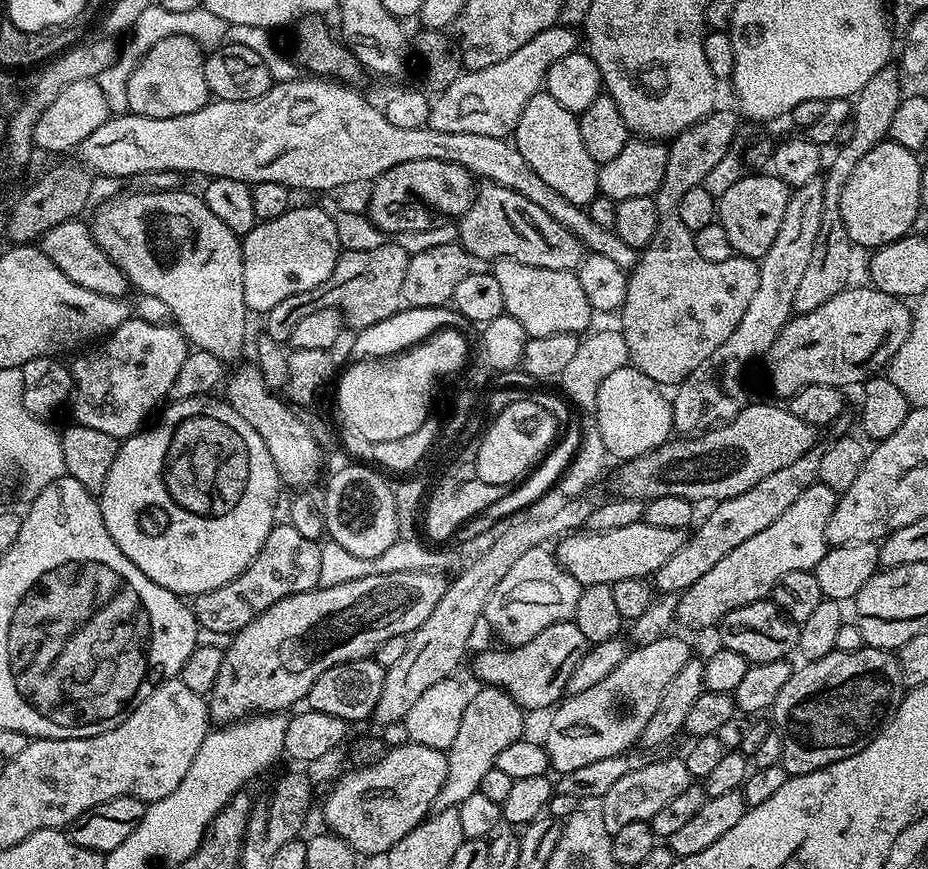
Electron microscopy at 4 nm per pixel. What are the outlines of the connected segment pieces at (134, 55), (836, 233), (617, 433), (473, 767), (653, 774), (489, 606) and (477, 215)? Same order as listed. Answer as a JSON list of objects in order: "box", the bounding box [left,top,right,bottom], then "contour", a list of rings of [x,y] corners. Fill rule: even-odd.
[{"box":[97,2,228,115],"contour":[[[153,2],[150,7],[145,9],[144,13],[141,13],[141,17],[130,29],[127,37],[129,40],[125,46],[123,44],[121,52],[117,55],[117,60],[97,76],[97,84],[102,87],[102,92],[106,95],[109,111],[113,115],[125,115],[128,112],[129,99],[126,89],[129,85],[130,74],[133,73],[134,66],[140,63],[141,58],[149,52],[155,43],[162,41],[163,38],[188,36],[200,47],[212,50],[225,43],[227,28],[228,24],[224,19],[202,6],[190,11],[170,11],[160,6],[159,3]]]},{"box":[793,66,902,313],"contour":[[[889,66],[878,70],[866,86],[856,93],[852,105],[850,121],[854,124],[854,134],[851,135],[850,142],[839,145],[835,149],[836,157],[832,160],[832,165],[827,165],[823,173],[824,181],[824,209],[822,210],[822,226],[818,230],[818,238],[814,242],[814,254],[810,254],[810,266],[806,266],[806,274],[802,274],[802,283],[798,285],[798,294],[794,294],[793,313],[809,312],[818,310],[822,302],[830,302],[834,294],[841,292],[843,288],[849,287],[852,276],[852,252],[854,245],[850,234],[846,234],[846,222],[842,222],[840,213],[840,199],[842,198],[842,186],[846,186],[846,178],[854,174],[854,166],[874,150],[883,140],[888,139],[890,121],[894,119],[894,113],[898,110],[902,99],[900,92],[900,80],[902,73],[899,67]]]},{"box":[596,366,673,462],"contour":[[[625,366],[614,370],[602,386],[598,386],[596,417],[602,442],[606,442],[609,457],[623,462],[633,460],[658,446],[667,444],[673,435],[672,406],[665,389],[655,384],[636,368]]]},{"box":[432,686,525,812],"contour":[[[480,686],[477,689],[476,693],[473,691],[469,695],[466,711],[462,714],[462,723],[458,726],[458,735],[454,737],[454,742],[446,750],[448,757],[446,782],[442,782],[442,790],[438,790],[438,798],[434,798],[432,812],[446,810],[447,808],[457,808],[459,804],[466,802],[466,798],[470,798],[470,794],[474,794],[480,790],[482,777],[490,769],[496,767],[498,754],[502,754],[502,750],[506,750],[506,746],[510,746],[510,742],[519,740],[525,735],[525,709],[519,708],[514,702],[514,698],[510,698],[510,694],[506,694],[500,688],[491,686]]]},{"box":[602,755,694,833],"contour":[[[679,755],[668,756],[665,760],[649,759],[638,770],[630,770],[630,774],[618,782],[610,790],[606,790],[602,806],[602,819],[606,821],[606,830],[610,833],[622,830],[626,822],[639,820],[651,821],[658,809],[667,806],[677,794],[682,794],[694,782],[690,770],[686,770],[686,762]]]},{"box":[482,567,582,648],"contour":[[[524,567],[511,568],[506,578],[502,578],[498,586],[494,586],[494,594],[490,594],[482,617],[490,622],[495,639],[501,645],[514,648],[530,642],[530,638],[542,634],[546,626],[554,626],[554,622],[571,620],[582,587],[565,568]]]},{"box":[459,182,586,272],"contour":[[[491,182],[479,185],[476,197],[472,199],[472,205],[463,216],[459,217],[459,243],[467,250],[469,256],[477,261],[488,260],[513,260],[514,262],[526,262],[526,266],[542,266],[546,270],[566,270],[571,272],[580,266],[581,260],[586,255],[584,243],[566,226],[554,222],[542,206],[530,206],[530,198],[516,198],[516,192]]]}]

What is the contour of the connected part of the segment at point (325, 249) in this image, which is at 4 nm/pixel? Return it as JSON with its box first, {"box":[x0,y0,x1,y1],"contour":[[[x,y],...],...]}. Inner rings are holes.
{"box":[242,206,341,314],"contour":[[[320,206],[315,208],[289,207],[278,218],[261,220],[242,238],[242,294],[249,313],[266,314],[290,294],[314,290],[330,278],[330,270],[338,262],[341,247],[333,215]]]}

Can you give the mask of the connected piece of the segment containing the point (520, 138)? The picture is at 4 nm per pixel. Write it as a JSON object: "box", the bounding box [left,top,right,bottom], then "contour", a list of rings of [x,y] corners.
{"box":[514,90,600,206],"contour":[[[541,90],[534,98],[530,98],[530,102],[526,102],[526,110],[522,110],[522,118],[518,118],[514,143],[518,154],[522,154],[522,158],[526,158],[526,163],[546,181],[546,186],[551,186],[557,194],[562,194],[562,198],[586,206],[599,193],[598,174],[600,169],[594,162],[594,158],[590,158],[586,146],[582,146],[582,130],[577,113],[566,110],[566,106],[562,106],[562,102],[554,102],[554,98],[547,90]]]}

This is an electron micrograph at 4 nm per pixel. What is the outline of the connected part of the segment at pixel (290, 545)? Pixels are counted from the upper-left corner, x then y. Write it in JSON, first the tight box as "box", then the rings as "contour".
{"box":[190,522,322,637],"contour":[[[287,522],[273,524],[266,542],[262,542],[262,550],[226,586],[218,590],[210,590],[206,594],[198,594],[190,604],[197,625],[204,632],[222,634],[231,637],[242,626],[254,622],[258,614],[270,610],[274,602],[282,602],[282,598],[290,598],[294,594],[309,592],[320,584],[320,571],[322,570],[322,554],[320,544],[315,540],[306,538],[294,526]]]}

